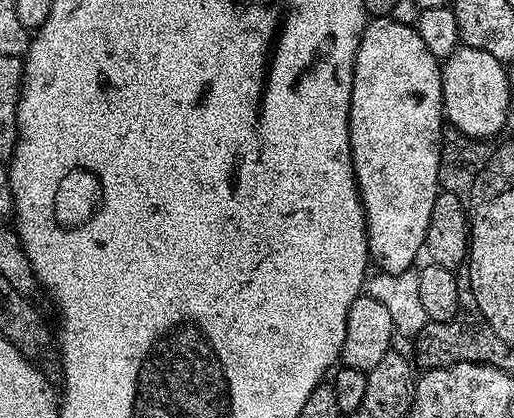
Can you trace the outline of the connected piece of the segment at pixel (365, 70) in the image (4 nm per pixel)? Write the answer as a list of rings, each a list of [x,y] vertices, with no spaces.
[[[374,17],[369,20],[362,34],[362,40],[354,62],[352,77],[352,97],[350,98],[350,156],[354,162],[354,180],[358,182],[358,196],[362,199],[362,211],[366,215],[366,240],[370,246],[370,258],[388,275],[404,273],[415,265],[414,258],[423,254],[428,233],[428,221],[432,217],[432,205],[439,193],[437,175],[433,168],[440,167],[442,161],[442,137],[444,134],[444,108],[442,105],[442,69],[440,61],[424,45],[424,37],[420,37],[417,26],[401,24],[391,17]]]

